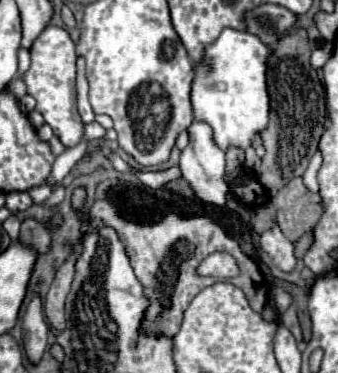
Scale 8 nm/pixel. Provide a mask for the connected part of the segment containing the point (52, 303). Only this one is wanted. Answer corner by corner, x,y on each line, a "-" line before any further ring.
80,246
76,248
76,252
72,252
72,256
58,268
56,278
46,294
46,302
44,302
44,314
50,322
52,328
56,330
64,330
64,300
68,296
70,284
72,284
72,276
74,276
74,262
80,254

